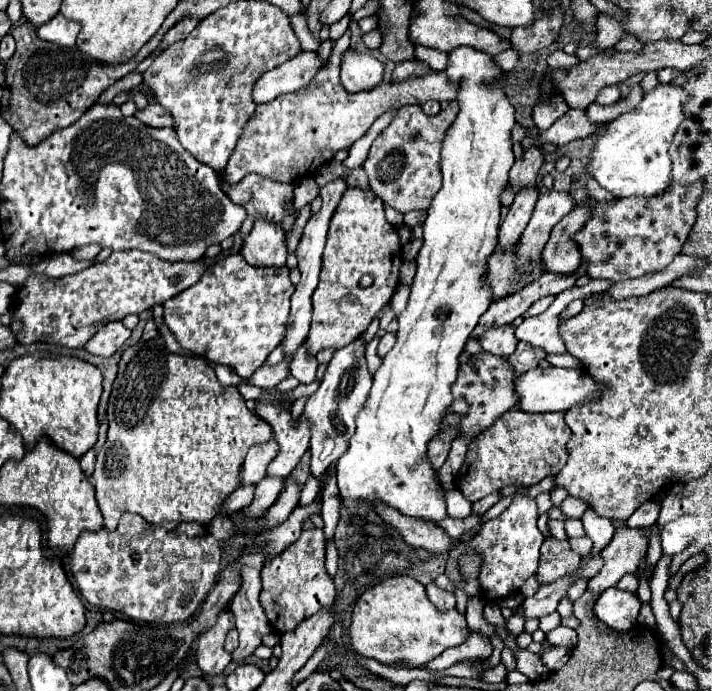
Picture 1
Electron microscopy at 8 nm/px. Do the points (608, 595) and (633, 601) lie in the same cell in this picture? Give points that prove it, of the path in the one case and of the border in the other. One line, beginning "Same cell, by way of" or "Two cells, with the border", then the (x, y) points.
Same cell, by way of (618, 598)

